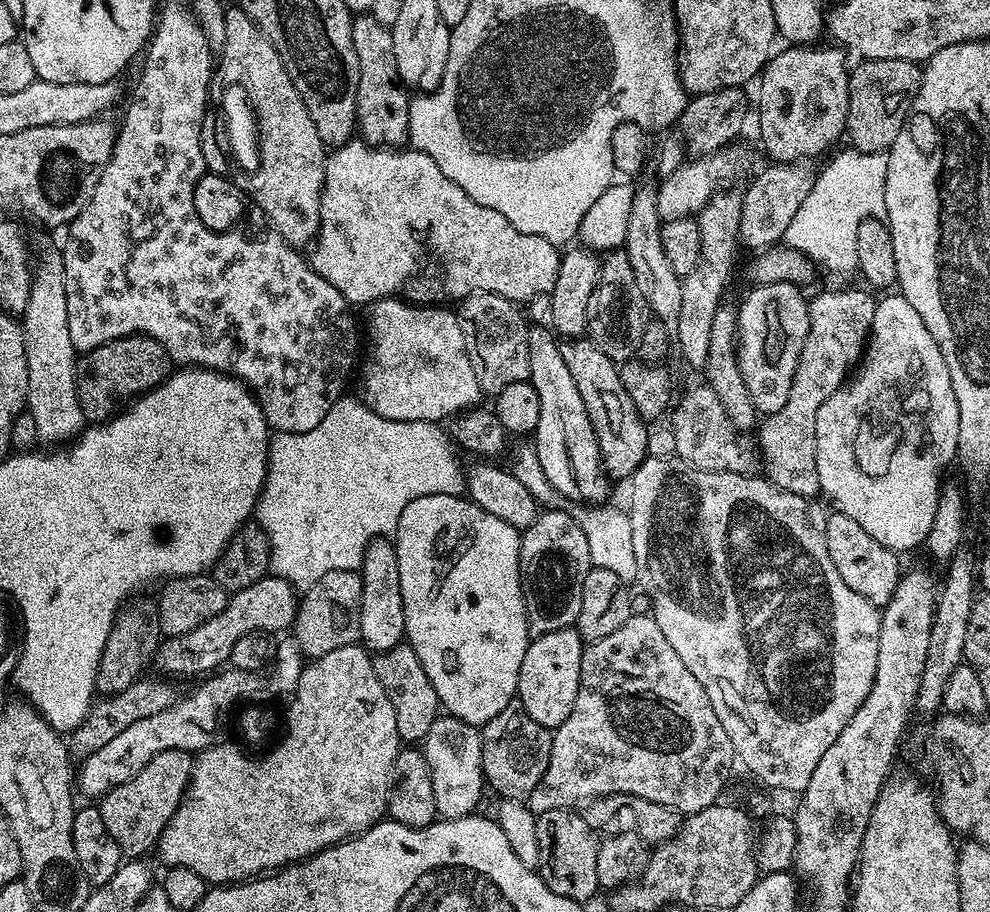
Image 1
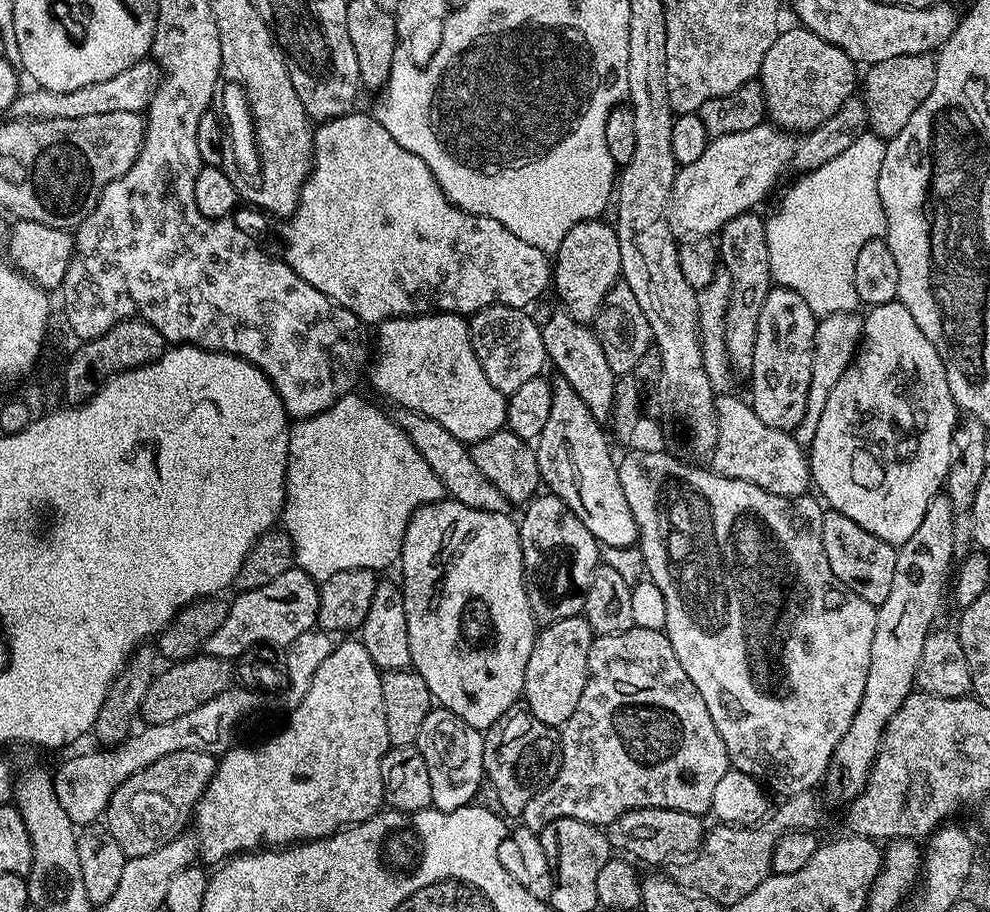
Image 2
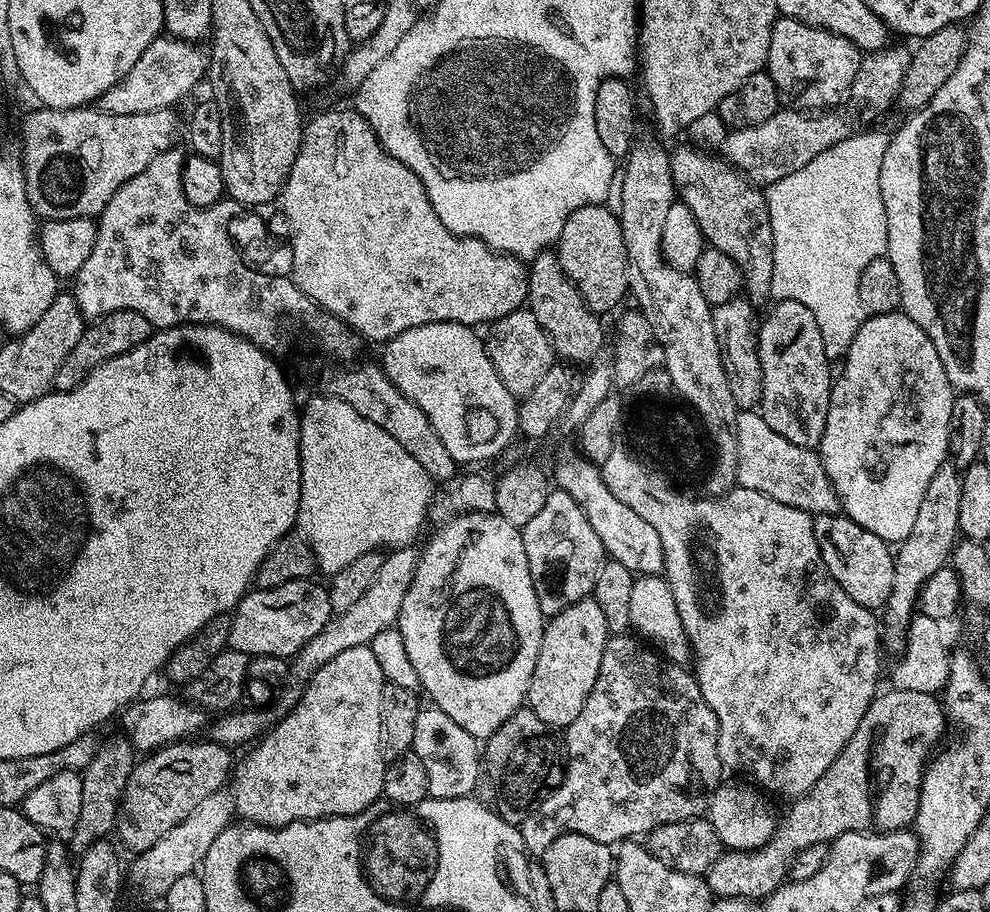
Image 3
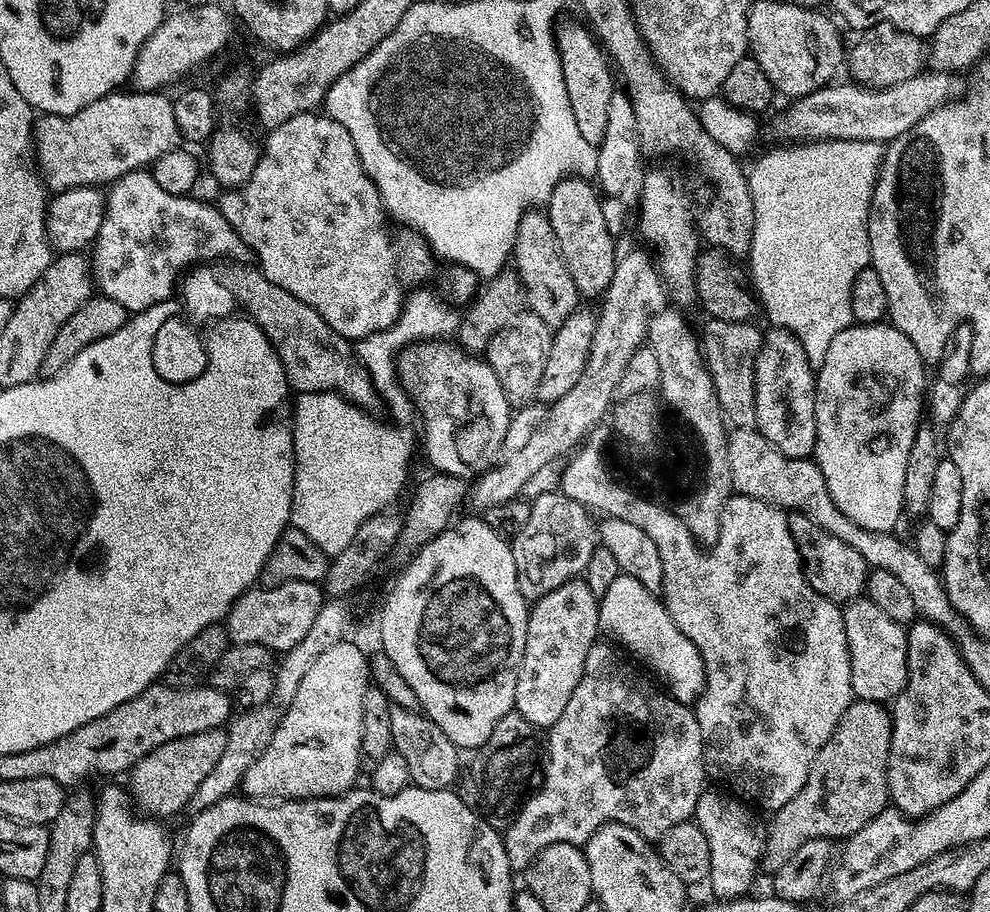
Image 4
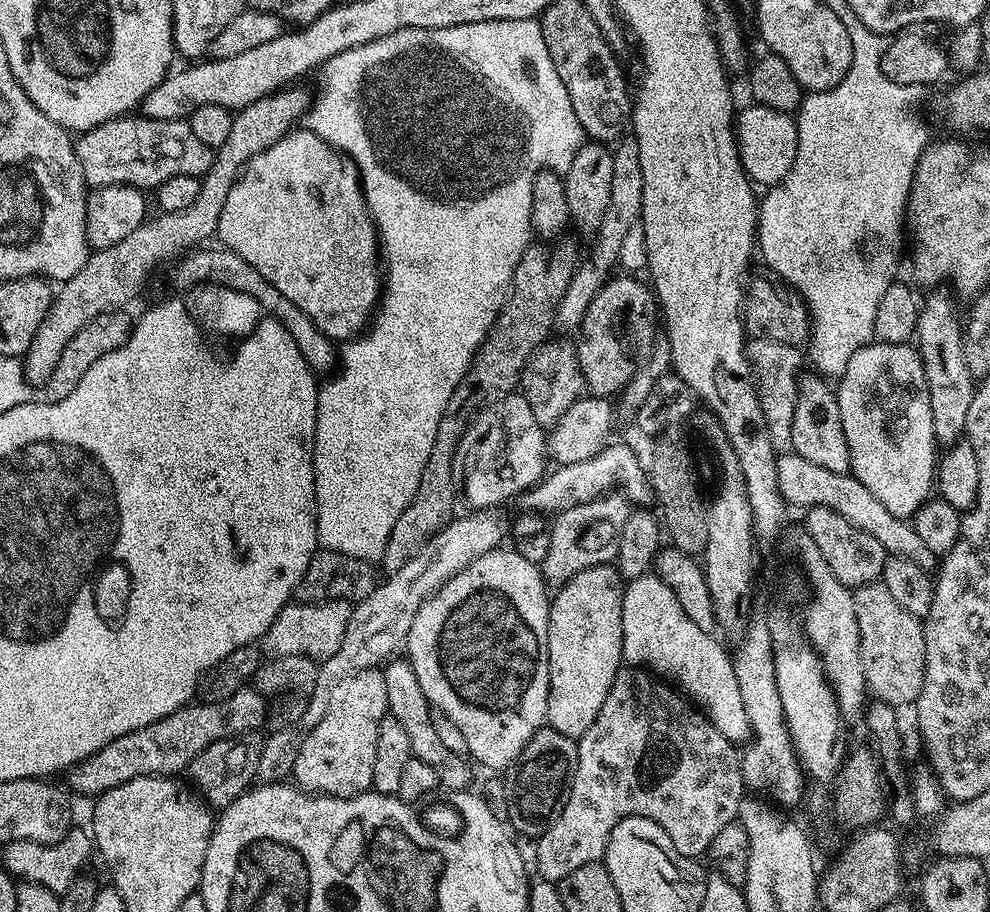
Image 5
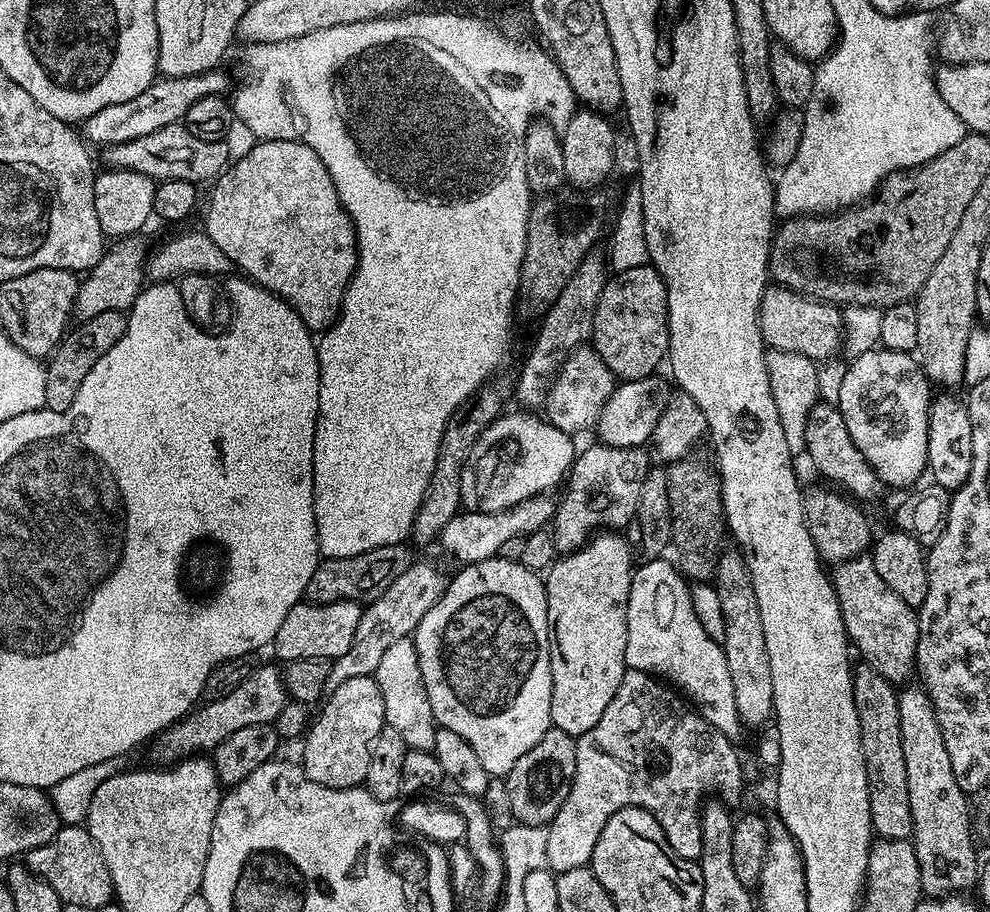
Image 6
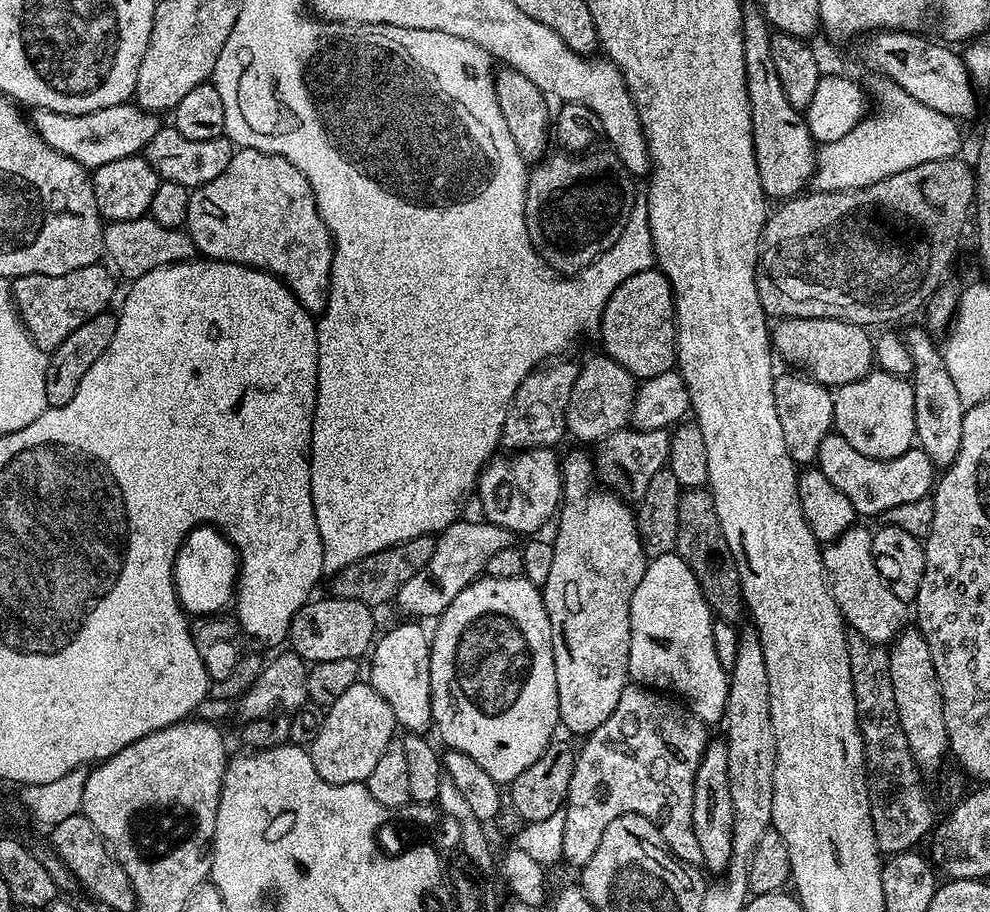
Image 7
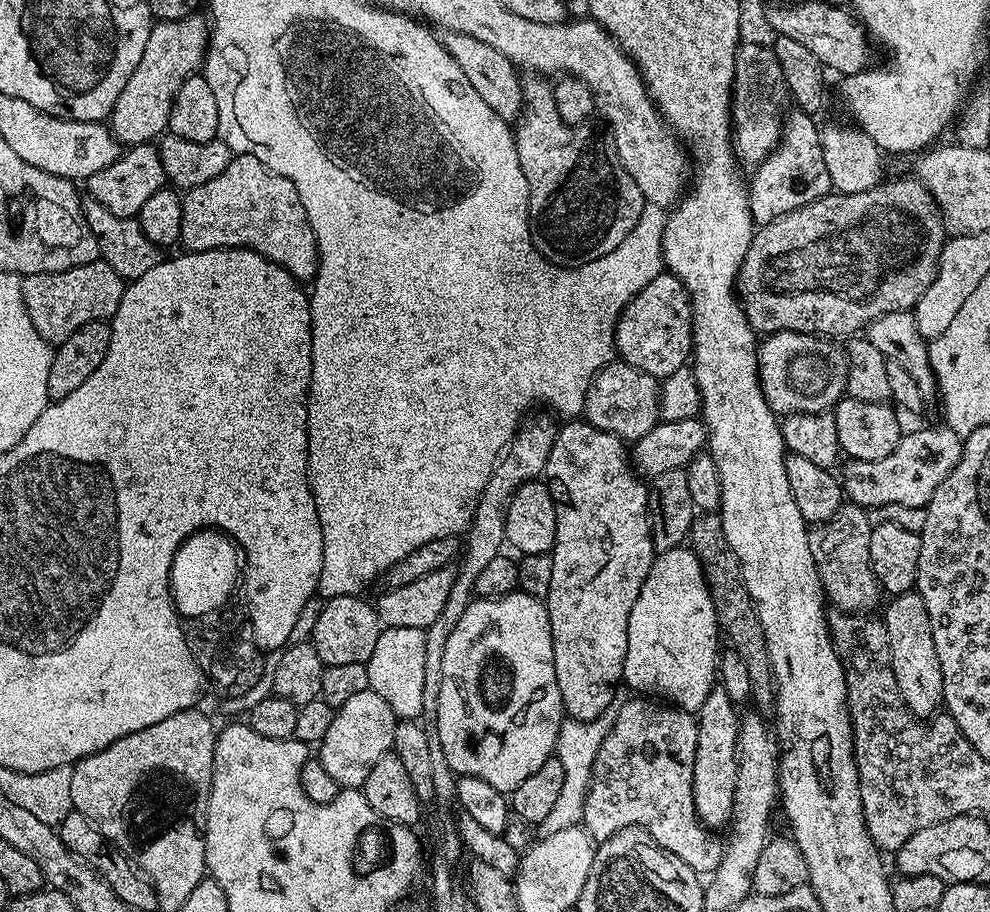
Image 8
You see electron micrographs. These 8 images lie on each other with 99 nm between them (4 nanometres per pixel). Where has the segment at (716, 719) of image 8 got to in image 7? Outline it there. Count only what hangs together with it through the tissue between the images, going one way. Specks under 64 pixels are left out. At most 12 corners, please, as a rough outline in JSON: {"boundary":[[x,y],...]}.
{"boundary":[[709,739],[694,774],[692,821],[703,867],[734,850],[728,745]]}

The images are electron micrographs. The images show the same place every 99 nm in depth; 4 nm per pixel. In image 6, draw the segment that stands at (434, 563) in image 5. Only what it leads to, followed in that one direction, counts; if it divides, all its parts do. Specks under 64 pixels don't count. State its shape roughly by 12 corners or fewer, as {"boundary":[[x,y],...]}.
{"boundary":[[426,562],[362,611],[351,648],[331,663],[327,693],[373,675],[411,637],[447,577]]}

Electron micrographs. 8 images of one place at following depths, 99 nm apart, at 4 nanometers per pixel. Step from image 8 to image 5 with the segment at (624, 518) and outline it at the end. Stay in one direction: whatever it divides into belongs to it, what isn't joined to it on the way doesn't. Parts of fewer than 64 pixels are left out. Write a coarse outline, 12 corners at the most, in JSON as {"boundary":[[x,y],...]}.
{"boundary":[[579,572],[548,606],[547,727],[594,726],[622,667],[625,581]]}

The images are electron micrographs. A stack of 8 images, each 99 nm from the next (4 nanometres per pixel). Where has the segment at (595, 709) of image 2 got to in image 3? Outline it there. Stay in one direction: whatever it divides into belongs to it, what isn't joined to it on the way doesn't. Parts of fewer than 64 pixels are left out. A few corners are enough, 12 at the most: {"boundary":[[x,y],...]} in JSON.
{"boundary":[[609,639],[523,817],[616,846],[703,817],[722,783],[695,675]]}

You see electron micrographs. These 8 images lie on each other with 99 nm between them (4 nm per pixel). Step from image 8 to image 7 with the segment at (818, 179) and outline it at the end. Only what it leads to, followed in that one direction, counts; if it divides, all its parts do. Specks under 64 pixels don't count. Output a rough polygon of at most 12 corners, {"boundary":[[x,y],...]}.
{"boundary":[[759,3],[742,18],[752,141],[765,196],[809,187],[808,121],[786,98]]}

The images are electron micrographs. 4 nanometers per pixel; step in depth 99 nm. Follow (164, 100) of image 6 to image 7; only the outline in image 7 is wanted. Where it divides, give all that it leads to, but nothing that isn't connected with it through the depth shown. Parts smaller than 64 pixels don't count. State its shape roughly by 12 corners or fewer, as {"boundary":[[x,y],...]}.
{"boundary":[[132,102],[32,127],[89,170],[143,153],[162,126]]}

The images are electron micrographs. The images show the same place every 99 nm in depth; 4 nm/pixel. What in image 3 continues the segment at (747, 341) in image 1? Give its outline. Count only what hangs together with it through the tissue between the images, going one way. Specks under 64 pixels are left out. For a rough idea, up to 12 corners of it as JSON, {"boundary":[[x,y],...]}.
{"boundary":[[801,302],[759,321],[758,411],[815,449],[834,383]]}

